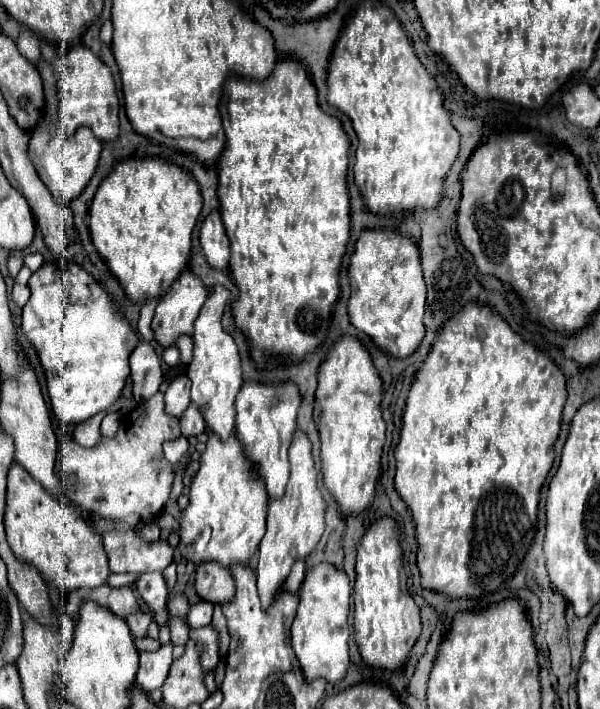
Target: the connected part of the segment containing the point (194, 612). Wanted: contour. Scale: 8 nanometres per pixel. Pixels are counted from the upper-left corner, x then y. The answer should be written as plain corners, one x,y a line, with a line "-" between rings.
199,601
193,603
189,609
189,627
197,629
197,627
207,627
211,625
213,619
213,603
209,601

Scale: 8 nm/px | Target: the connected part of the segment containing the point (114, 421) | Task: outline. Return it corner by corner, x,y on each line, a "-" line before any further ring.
115,411
107,413
107,417
103,419
101,423
101,437
113,437
117,433
117,427
119,427
119,415

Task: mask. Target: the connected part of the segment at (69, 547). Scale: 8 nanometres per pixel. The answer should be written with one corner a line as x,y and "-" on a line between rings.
17,463
11,465
7,475
7,535
13,553
19,559
33,563
45,581
53,581
65,593
87,587
97,589
107,585
109,561
103,551
101,537
73,505
51,499
49,493
33,481
33,477

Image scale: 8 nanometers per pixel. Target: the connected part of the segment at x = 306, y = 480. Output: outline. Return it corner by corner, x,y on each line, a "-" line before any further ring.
297,429
289,449
291,477
285,489
285,495
271,499
267,507
267,531
259,545
259,565
257,565
257,589
263,607
269,607
279,585
289,575
295,561
305,559
317,545
325,529
325,501
317,487
317,471
311,455
311,441
307,435

